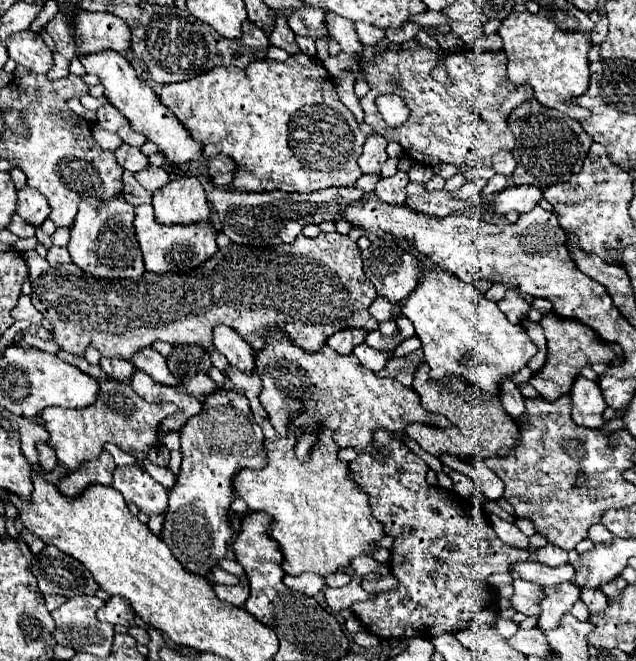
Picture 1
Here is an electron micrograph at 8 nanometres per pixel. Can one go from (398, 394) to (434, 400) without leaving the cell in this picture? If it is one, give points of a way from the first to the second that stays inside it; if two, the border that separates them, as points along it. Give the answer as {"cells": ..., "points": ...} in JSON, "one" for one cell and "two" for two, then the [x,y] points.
{"cells":"two","points":[[405,432],[405,428],[412,423],[443,428],[451,427],[451,424],[443,415],[424,409],[418,392],[411,387]]}

